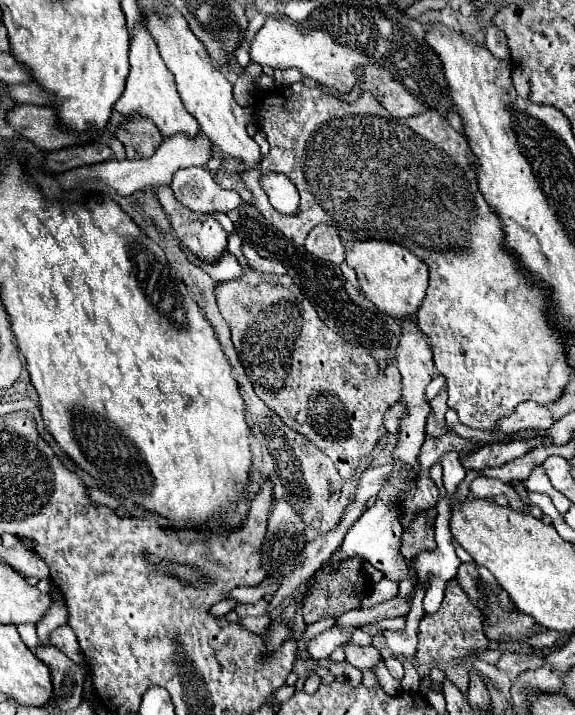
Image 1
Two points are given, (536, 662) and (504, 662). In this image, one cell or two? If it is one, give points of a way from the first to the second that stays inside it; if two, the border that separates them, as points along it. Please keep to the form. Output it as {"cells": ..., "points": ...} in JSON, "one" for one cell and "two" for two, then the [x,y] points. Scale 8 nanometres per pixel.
{"cells":"one","points":[[520,659]]}

